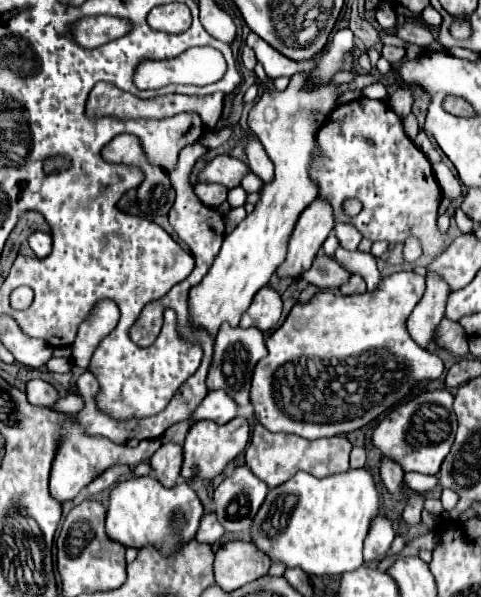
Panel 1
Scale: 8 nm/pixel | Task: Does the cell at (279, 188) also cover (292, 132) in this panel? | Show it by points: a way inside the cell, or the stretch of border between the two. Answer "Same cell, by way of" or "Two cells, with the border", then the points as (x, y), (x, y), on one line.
Same cell, by way of (291, 161)

